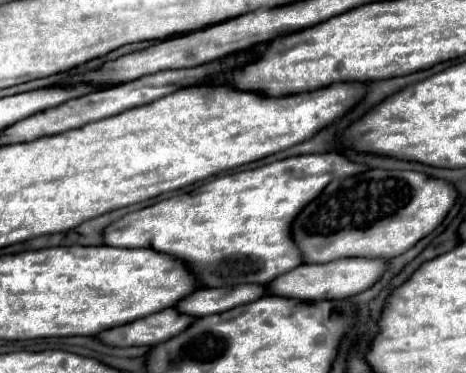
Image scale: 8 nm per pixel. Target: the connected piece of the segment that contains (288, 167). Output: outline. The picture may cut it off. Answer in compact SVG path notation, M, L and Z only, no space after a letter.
M323 152L323 154L293 156L253 170L219 176L211 182L197 186L187 194L179 194L169 200L161 200L153 206L147 206L143 210L125 214L121 220L117 220L105 230L105 244L117 248L153 248L157 252L179 256L197 274L201 274L201 280L209 288L239 286L249 282L269 284L277 276L303 264L301 250L291 236L293 220L301 212L301 208L313 202L313 198L317 198L333 178L357 176L367 170L371 168L345 158L341 152Z

